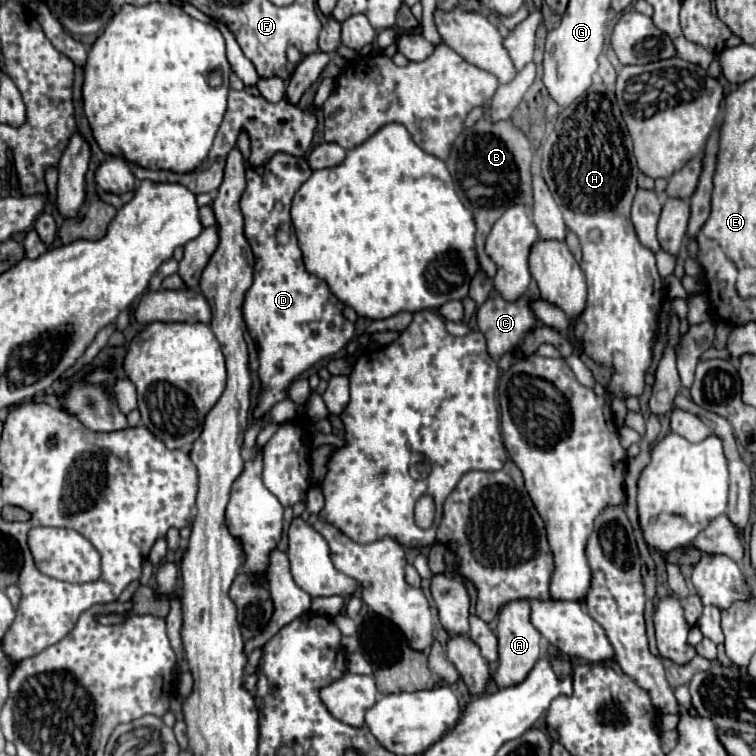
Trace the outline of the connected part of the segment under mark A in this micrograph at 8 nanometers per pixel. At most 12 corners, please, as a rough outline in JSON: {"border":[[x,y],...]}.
{"border":[[531,600],[499,612],[499,688],[519,684],[541,656]]}

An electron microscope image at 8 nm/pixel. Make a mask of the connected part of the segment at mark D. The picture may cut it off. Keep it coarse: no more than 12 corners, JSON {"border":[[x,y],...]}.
{"border":[[275,154],[241,196],[255,256],[243,316],[261,420],[355,336],[289,216],[311,176]]}

